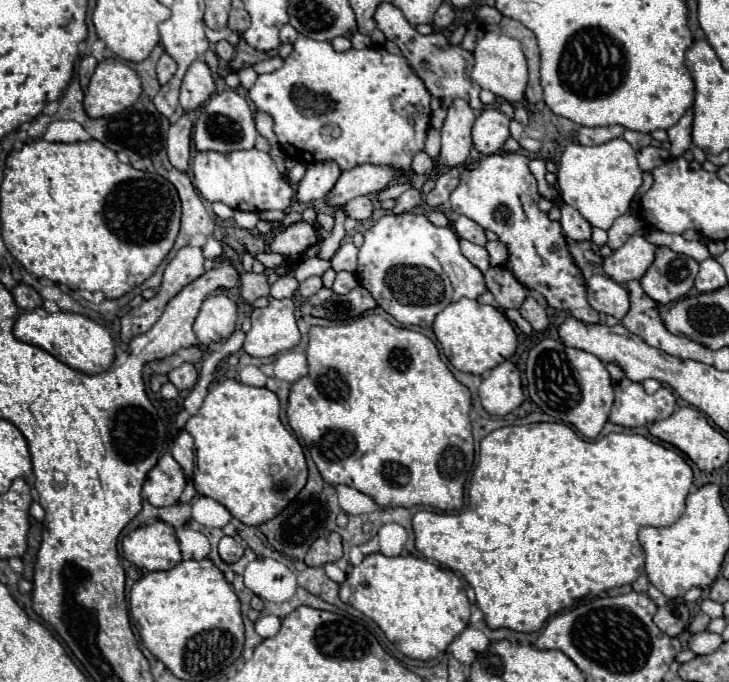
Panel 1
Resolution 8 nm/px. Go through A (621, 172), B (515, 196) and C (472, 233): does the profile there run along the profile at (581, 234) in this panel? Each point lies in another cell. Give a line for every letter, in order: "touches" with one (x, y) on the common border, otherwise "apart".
A: touches (578, 211)
B: touches (562, 229)
C: apart

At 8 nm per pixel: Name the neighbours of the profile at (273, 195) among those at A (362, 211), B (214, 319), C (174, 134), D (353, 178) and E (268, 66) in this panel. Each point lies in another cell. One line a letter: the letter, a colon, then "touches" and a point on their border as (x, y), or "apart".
A: apart
B: apart
C: touches (189, 162)
D: apart
E: apart

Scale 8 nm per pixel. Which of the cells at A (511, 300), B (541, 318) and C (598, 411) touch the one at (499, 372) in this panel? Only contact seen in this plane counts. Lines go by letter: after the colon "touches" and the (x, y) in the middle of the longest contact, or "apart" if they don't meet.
A: apart
B: apart
C: touches (524, 384)

